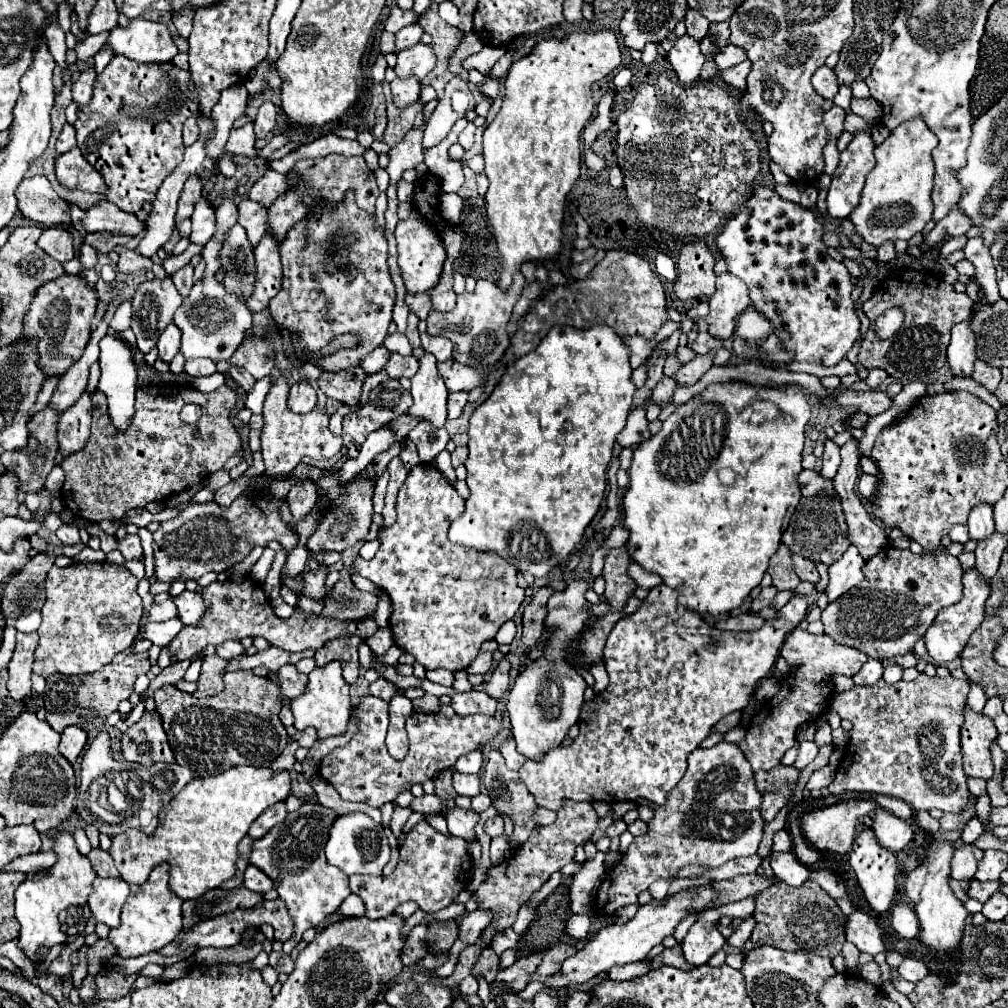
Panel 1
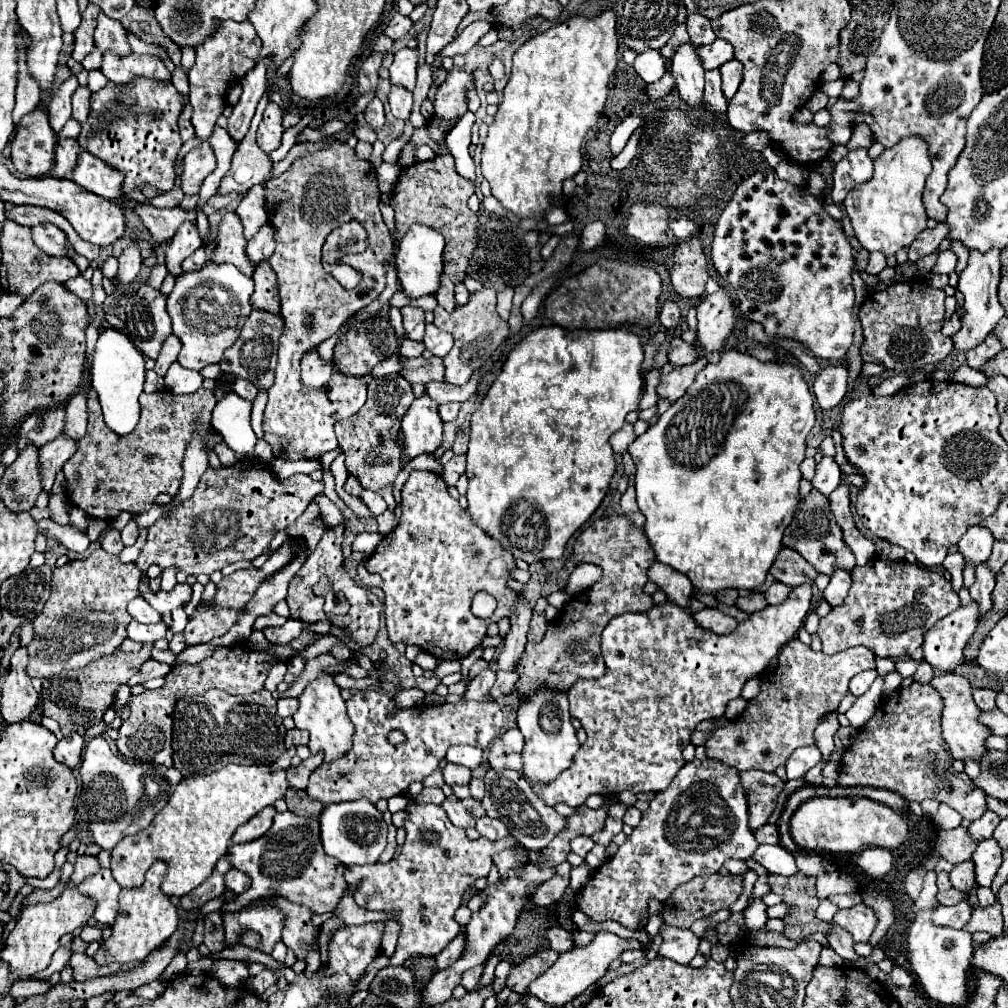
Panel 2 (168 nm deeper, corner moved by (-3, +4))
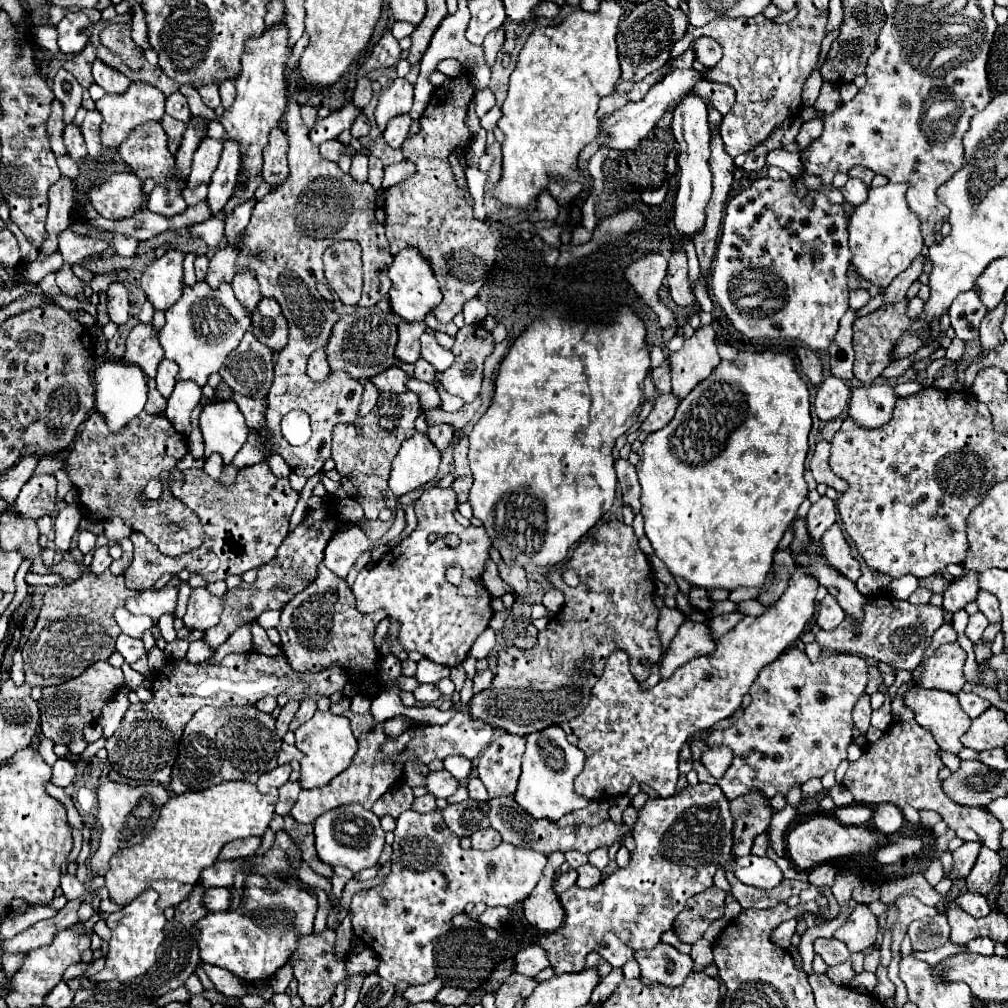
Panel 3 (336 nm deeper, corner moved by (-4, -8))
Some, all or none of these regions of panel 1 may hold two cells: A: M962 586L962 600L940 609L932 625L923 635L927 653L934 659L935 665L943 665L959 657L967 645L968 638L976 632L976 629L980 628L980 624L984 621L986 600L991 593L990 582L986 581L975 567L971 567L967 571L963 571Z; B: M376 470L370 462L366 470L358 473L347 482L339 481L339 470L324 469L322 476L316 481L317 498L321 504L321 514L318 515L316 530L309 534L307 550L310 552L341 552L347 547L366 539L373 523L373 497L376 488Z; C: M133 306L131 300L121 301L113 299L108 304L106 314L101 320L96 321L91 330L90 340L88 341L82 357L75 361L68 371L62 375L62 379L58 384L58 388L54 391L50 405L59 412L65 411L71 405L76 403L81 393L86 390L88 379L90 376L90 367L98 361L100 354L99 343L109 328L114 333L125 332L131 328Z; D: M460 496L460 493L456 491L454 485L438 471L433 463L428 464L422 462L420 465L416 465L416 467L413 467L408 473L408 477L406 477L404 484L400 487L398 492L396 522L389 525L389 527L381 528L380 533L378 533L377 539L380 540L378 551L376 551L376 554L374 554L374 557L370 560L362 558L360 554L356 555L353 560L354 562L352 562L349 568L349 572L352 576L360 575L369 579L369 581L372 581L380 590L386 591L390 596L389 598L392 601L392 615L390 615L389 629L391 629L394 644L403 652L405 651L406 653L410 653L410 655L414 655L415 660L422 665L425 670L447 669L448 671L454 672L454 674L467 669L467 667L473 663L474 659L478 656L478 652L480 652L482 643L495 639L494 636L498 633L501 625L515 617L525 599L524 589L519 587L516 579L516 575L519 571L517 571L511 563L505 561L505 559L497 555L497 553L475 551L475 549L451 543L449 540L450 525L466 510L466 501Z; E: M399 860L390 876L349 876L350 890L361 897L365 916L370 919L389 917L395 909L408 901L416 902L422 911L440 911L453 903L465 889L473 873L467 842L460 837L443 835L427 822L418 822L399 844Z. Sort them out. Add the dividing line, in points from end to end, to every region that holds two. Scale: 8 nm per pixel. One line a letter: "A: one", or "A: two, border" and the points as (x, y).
A: one
B: one
C: two, border (121, 301), (110, 318), (109, 327)
D: one
E: one

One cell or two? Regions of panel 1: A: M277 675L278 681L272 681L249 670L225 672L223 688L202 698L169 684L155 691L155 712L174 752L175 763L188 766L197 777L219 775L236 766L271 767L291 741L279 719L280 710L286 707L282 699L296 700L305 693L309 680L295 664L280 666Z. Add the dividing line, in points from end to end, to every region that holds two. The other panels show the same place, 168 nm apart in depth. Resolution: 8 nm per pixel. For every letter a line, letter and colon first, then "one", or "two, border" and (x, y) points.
A: one

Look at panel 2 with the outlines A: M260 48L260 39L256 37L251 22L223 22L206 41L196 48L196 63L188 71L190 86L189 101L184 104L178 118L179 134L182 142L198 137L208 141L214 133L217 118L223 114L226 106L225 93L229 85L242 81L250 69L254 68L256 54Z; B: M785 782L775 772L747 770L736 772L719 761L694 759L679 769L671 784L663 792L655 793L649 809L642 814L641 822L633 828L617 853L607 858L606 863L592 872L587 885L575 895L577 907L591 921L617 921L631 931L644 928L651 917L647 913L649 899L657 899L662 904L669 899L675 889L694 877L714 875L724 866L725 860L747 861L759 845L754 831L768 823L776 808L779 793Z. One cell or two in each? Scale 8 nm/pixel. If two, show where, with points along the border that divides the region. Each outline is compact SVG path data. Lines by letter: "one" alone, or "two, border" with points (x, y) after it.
A: two, border (187, 102), (191, 107), (190, 123), (194, 130), (194, 135)
B: two, border (738, 772), (739, 783), (742, 786), (746, 800), (747, 823), (753, 832)

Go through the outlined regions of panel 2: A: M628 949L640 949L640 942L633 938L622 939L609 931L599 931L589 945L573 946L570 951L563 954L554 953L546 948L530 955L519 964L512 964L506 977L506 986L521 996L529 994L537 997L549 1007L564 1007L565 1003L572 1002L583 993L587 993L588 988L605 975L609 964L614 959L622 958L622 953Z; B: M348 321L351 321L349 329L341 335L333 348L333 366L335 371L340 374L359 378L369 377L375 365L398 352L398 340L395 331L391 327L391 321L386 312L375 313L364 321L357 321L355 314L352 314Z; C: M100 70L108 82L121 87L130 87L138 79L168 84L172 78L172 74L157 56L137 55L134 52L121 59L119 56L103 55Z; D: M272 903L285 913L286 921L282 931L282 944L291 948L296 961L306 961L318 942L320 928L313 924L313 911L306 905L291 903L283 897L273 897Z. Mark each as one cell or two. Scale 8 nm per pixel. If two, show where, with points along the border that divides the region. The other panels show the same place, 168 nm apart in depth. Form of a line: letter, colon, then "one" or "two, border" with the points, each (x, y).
A: two, border (559, 954), (552, 964), (526, 987), (526, 993)
B: one
C: one
D: one

